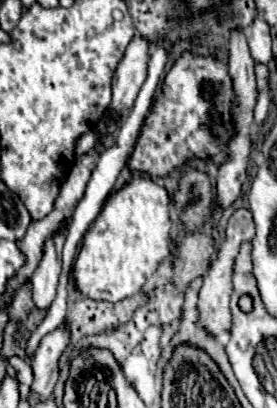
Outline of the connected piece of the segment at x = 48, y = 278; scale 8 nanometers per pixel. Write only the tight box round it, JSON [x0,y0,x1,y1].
[32,232,66,310]

